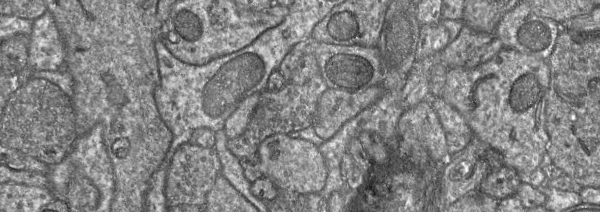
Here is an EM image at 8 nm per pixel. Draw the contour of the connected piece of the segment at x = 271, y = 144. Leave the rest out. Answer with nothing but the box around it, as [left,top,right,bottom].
[258,134,327,194]

